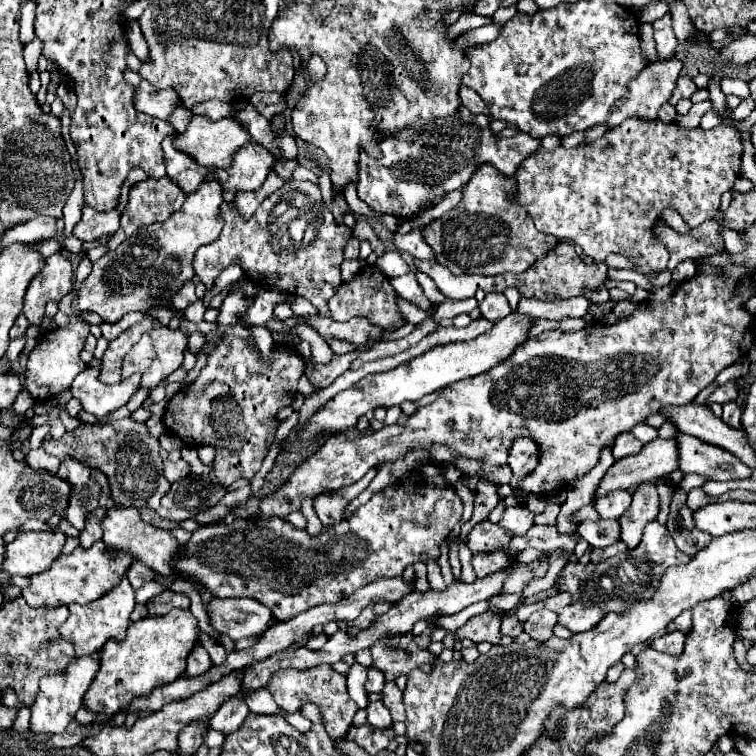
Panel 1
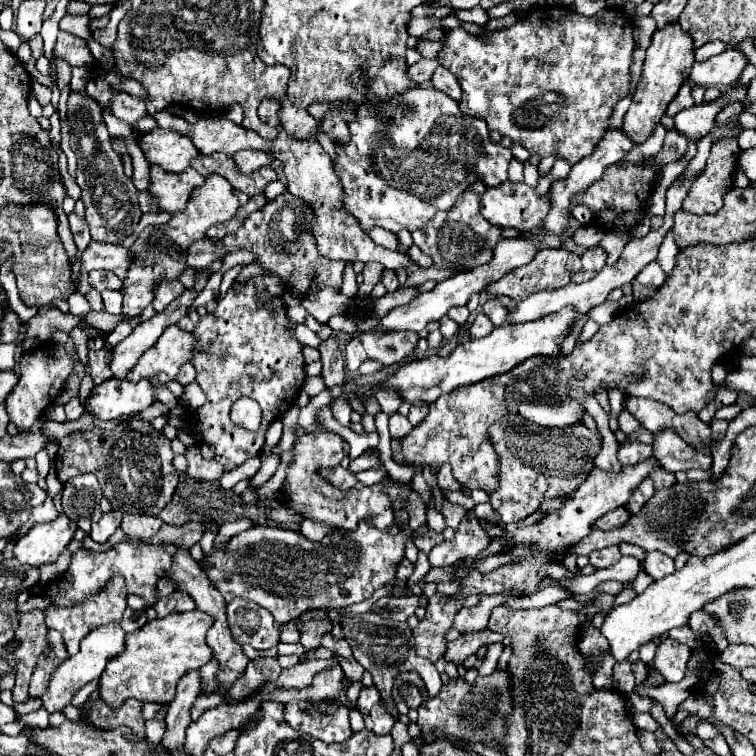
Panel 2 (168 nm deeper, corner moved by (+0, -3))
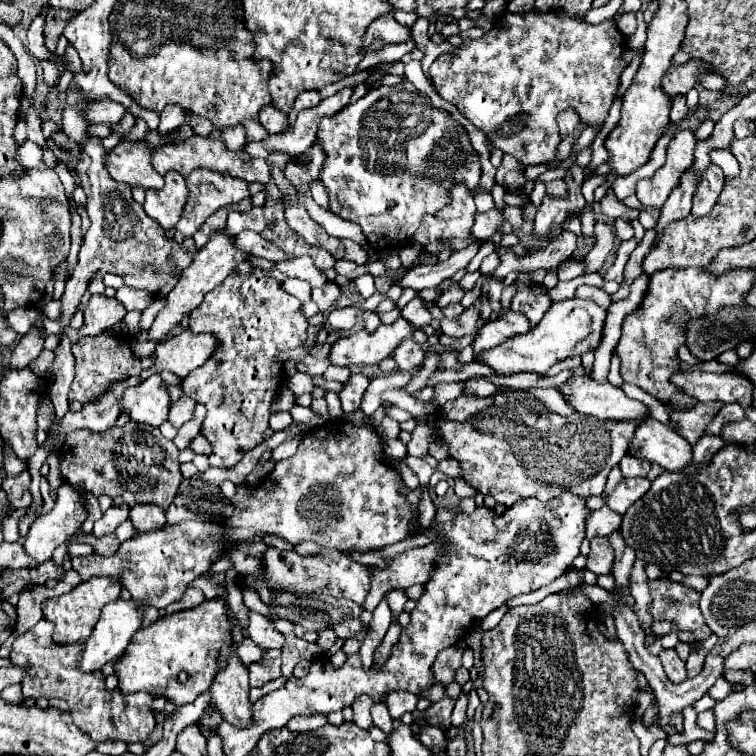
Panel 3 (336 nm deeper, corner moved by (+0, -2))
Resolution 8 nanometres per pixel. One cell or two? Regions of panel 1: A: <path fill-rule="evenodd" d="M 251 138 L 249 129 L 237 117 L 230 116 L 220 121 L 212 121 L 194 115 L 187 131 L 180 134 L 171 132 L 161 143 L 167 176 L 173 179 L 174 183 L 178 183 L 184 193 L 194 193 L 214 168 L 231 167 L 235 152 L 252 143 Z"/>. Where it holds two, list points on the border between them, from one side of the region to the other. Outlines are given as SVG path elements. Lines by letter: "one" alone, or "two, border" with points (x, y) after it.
A: two, border (179, 134), (174, 140), (174, 144), (201, 164), (213, 168)

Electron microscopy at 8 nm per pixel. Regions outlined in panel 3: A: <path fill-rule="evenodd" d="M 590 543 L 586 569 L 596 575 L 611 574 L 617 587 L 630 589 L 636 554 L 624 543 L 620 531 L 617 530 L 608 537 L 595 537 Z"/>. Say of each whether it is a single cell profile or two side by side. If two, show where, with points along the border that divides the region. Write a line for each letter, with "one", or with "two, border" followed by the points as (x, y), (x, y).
A: two, border (608, 537), (613, 550), (610, 573)

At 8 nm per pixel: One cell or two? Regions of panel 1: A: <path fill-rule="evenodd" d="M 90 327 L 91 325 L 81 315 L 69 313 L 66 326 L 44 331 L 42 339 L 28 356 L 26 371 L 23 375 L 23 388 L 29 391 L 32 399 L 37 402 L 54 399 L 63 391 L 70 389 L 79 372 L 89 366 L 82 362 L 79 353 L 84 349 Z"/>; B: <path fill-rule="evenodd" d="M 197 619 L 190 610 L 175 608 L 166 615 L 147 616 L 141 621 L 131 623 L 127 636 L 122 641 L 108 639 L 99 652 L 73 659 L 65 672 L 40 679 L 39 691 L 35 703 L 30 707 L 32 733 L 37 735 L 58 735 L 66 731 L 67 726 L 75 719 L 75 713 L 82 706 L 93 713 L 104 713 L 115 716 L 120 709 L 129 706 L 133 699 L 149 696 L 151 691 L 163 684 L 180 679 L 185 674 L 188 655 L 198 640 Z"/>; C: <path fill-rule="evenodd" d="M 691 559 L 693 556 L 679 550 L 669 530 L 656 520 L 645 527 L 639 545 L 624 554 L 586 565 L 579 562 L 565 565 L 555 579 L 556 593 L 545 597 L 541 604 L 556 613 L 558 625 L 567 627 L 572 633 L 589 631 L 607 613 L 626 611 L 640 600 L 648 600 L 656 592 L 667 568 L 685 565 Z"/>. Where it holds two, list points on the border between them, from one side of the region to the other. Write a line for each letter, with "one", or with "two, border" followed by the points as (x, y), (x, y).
A: one
B: two, border (98, 652), (98, 668), (85, 691), (82, 699), (83, 705)
C: one

